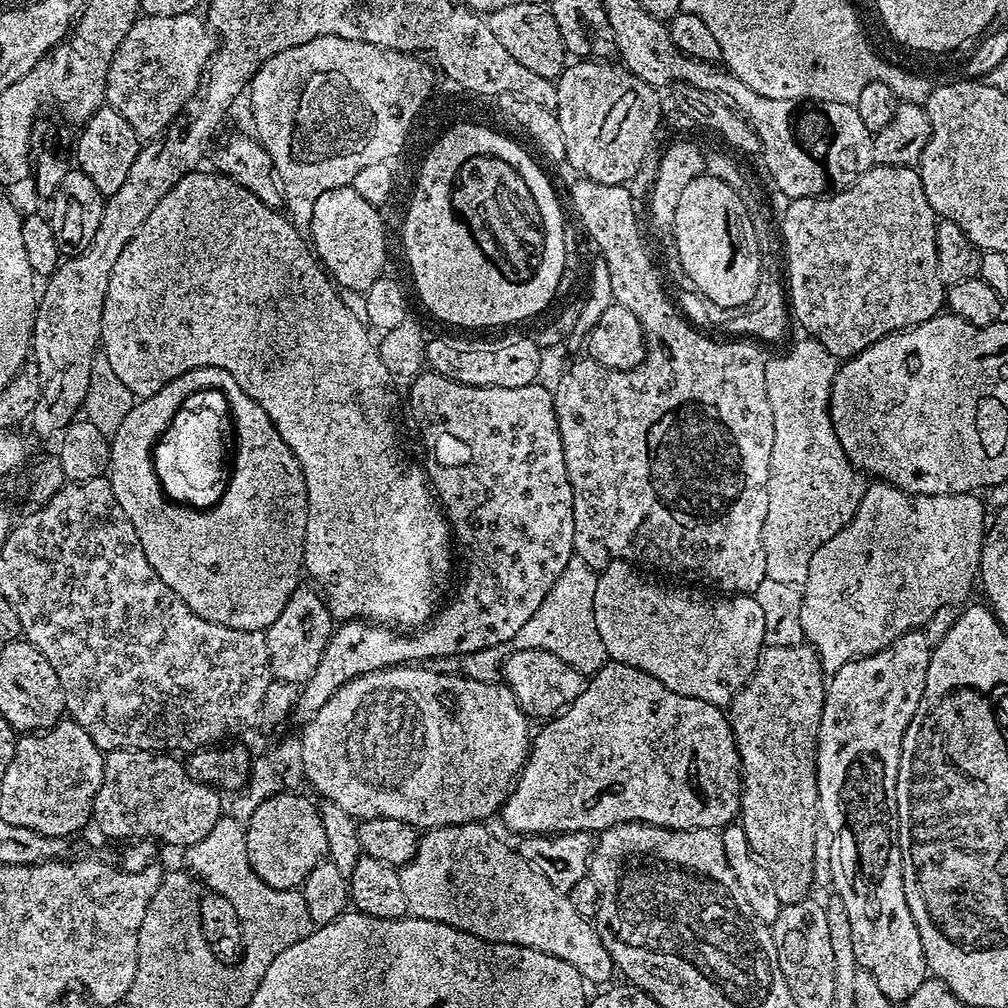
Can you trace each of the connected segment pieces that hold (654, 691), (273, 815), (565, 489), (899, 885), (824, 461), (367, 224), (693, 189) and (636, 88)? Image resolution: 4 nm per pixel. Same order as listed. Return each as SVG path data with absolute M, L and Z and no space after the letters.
M612 660L607 664L603 664L593 676L587 677L584 689L578 698L574 698L574 702L570 702L563 712L556 713L540 728L540 733L537 731L532 738L532 746L528 750L528 760L524 764L524 768L520 772L520 777L516 783L512 785L512 790L504 800L502 809L502 817L504 816L504 824L510 831L516 832L520 836L542 836L545 834L559 834L562 832L591 832L599 834L605 828L614 826L615 824L625 824L626 822L639 822L640 824L653 824L654 826L662 826L663 828L673 828L674 830L690 830L691 828L715 828L723 830L733 823L740 815L740 755L736 749L736 739L732 733L732 727L728 725L728 717L725 709L719 704L711 704L710 702L702 702L702 698L690 698L686 694L678 694L674 690L670 690L666 686L662 686L662 682L658 682L658 678L654 678L650 674L646 674L642 670L638 670L634 666L626 666L622 662Z
M286 791L266 798L246 820L244 829L246 851L254 873L268 886L282 891L299 889L306 874L328 855L319 807L302 795Z
M431 370L421 371L411 381L411 384L412 389L408 392L408 412L412 415L413 422L420 427L420 440L424 443L422 464L427 471L432 491L435 492L436 499L440 501L444 515L448 517L448 522L452 526L452 534L458 545L459 559L460 556L464 559L464 577L461 578L460 585L458 585L459 580L455 585L455 588L457 587L456 597L448 605L445 603L433 615L429 623L423 625L419 630L413 631L416 632L413 636L397 634L391 627L374 624L367 620L350 620L341 623L333 631L314 674L309 680L305 680L300 688L300 697L294 713L295 719L300 719L300 722L311 720L312 715L330 700L334 690L341 688L348 680L358 678L367 672L377 672L379 668L412 666L417 662L436 662L432 660L438 659L439 656L468 656L471 652L480 652L483 648L496 648L499 644L511 645L514 634L518 634L518 630L522 630L522 626L526 626L526 622L530 622L534 610L538 610L538 606L542 606L542 598L546 598L546 594L550 594L554 582L574 558L574 494L570 486L570 478L566 474L566 458L562 454L562 438L558 434L558 418L554 414L552 392L544 389L543 383L540 382L526 386L510 386L509 388L479 388L469 384L459 384Z
M913 630L902 634L890 646L886 646L882 650L878 650L869 656L860 656L856 660L848 660L846 666L842 666L842 670L831 673L830 679L827 681L824 689L824 709L822 710L822 718L820 719L820 733L818 734L818 742L816 743L816 781L818 782L818 794L820 795L820 816L823 823L827 824L828 828L835 833L833 838L832 852L832 881L836 886L835 895L844 903L844 912L850 914L850 934L854 934L854 958L857 965L863 971L874 974L874 982L878 982L878 987L890 1001L903 1002L906 998L910 998L910 994L914 994L914 990L918 990L918 986L922 986L924 980L929 979L930 973L928 970L928 959L922 950L922 938L918 938L918 926L914 926L914 914L910 914L910 906L906 906L906 890L902 882L902 854L900 853L900 843L898 842L898 818L896 817L896 787L898 786L898 766L900 765L900 755L902 754L902 738L906 734L906 730L910 726L910 722L914 718L914 714L918 710L918 702L922 702L924 691L926 690L926 670L930 670L930 658L932 657L933 645L926 642L926 634L923 630Z
M803 338L785 356L776 356L765 359L764 369L766 370L766 394L770 394L770 410L774 413L774 450L770 458L770 470L768 471L768 501L766 502L766 522L762 526L762 546L766 550L766 577L777 582L786 582L802 586L806 582L806 574L810 570L810 558L814 558L814 550L818 550L818 546L822 546L826 542L830 542L830 538L834 538L834 534L838 534L838 530L846 527L854 518L854 514L858 510L858 506L864 497L866 487L865 477L859 468L852 467L852 463L846 458L846 454L842 450L842 446L838 442L838 438L834 434L834 426L832 419L828 413L830 406L830 390L834 382L834 374L838 367L837 357L830 354L830 350L826 350L826 346L822 346L817 340L811 338Z
M350 186L326 190L326 194L314 202L310 244L324 271L341 289L363 294L374 286L378 277L385 275L388 244L384 241L384 220L380 215L381 209L366 202L366 198L361 198Z
M710 175L699 176L686 186L682 198L678 201L678 210L674 214L672 244L676 256L680 259L680 268L688 275L688 280L709 300L723 310L739 310L750 303L760 289L760 240L758 230L752 225L750 214L738 198L738 194L726 182Z
M580 58L569 63L556 80L558 102L556 117L562 126L562 138L566 138L564 160L585 180L599 184L627 185L636 176L640 163L648 156L648 147L656 136L660 124L661 93L638 78L629 68L619 63L605 62L600 58Z

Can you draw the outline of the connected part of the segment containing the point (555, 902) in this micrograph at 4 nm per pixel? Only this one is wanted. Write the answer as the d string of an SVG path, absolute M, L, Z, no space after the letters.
M477 822L429 828L419 837L417 852L408 864L399 869L409 913L417 920L442 922L446 926L454 926L454 930L474 934L479 940L488 940L492 944L526 946L554 954L554 958L570 962L570 966L574 966L574 970L578 970L580 977L589 985L607 985L611 981L608 979L614 976L614 965L596 932L595 923L589 917L578 914L568 893L550 886L542 870L526 862L513 845L511 848L503 844L488 826L487 823Z

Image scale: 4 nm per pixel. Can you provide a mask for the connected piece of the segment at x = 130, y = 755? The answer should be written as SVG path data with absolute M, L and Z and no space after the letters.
M117 748L115 752L109 752L104 758L104 773L102 774L102 786L98 790L98 794L94 798L94 806L92 807L92 820L94 824L100 827L100 832L104 836L113 836L116 840L124 840L123 842L135 842L145 838L151 838L161 845L173 844L177 850L188 848L192 843L196 843L206 837L210 830L214 829L214 824L218 822L222 816L221 809L221 793L213 788L211 784L204 784L201 780L195 780L188 773L187 767L183 763L176 761L177 757L172 754L163 752L137 752L135 748Z

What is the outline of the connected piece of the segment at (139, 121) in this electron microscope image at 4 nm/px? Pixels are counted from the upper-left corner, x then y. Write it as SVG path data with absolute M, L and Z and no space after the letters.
M187 12L177 16L141 15L134 22L130 34L122 38L122 46L114 54L114 62L110 62L110 70L106 74L106 90L104 98L107 107L118 110L130 126L134 126L141 141L147 142L163 137L169 124L183 113L188 101L201 91L202 77L216 55L217 37L203 19L199 20L196 12Z

